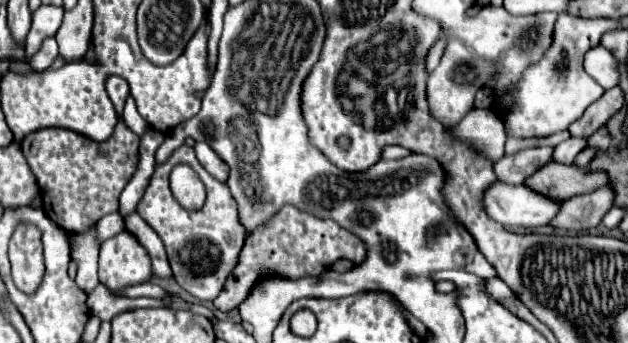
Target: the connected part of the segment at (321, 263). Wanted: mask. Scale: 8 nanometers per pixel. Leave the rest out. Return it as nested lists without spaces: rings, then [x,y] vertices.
[[[282,208],[282,212],[278,212],[278,216],[270,220],[270,224],[266,224],[266,228],[258,228],[258,232],[254,232],[254,236],[246,240],[240,252],[238,266],[234,268],[244,272],[232,272],[230,280],[214,300],[214,305],[223,312],[236,308],[246,298],[246,294],[260,276],[266,274],[280,274],[290,278],[318,276],[324,270],[328,270],[330,264],[338,258],[348,258],[354,264],[358,264],[360,260],[364,260],[364,254],[366,254],[364,244],[358,238],[350,236],[350,232],[346,232],[344,228],[338,228],[338,224],[334,224],[332,220],[318,220],[306,212]]]

